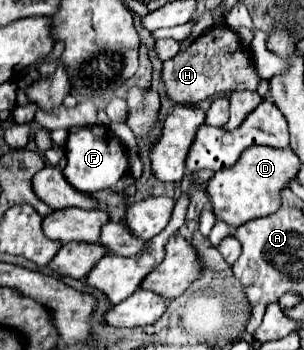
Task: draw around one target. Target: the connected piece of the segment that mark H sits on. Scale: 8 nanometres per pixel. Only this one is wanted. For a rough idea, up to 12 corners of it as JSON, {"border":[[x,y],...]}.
{"border":[[227,26],[163,62],[169,102],[257,90],[249,52]]}

